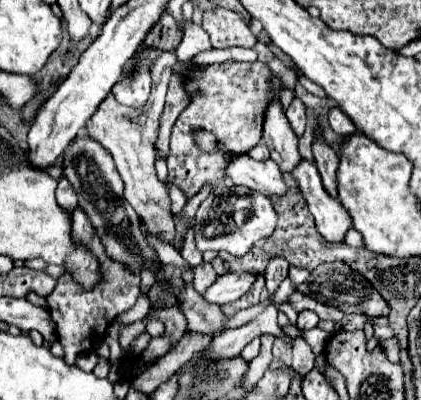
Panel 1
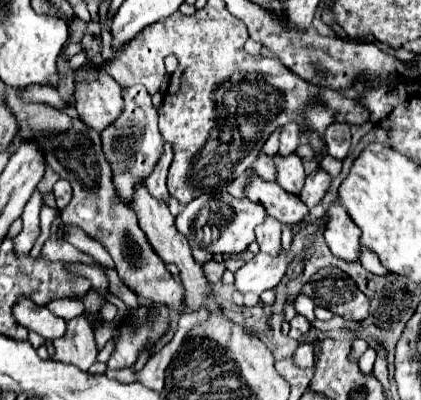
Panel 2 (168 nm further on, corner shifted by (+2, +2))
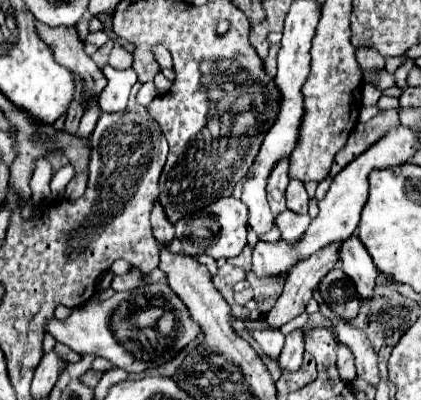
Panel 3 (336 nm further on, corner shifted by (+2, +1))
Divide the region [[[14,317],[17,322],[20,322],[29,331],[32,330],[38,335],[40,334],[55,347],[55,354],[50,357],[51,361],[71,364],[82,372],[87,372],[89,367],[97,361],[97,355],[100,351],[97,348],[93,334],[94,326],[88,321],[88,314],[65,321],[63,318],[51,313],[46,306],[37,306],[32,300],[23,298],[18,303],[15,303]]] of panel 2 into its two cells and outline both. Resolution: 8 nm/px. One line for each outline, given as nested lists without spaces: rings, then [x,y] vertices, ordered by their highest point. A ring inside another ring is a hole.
[[[28,298],[20,299],[14,306],[17,322],[29,331],[40,334],[48,343],[63,338],[67,333],[67,321],[51,313],[46,306],[37,306]]]
[[[88,314],[67,321],[67,333],[63,338],[50,342],[55,347],[51,361],[63,362],[76,366],[82,372],[97,361],[98,352],[93,324],[88,321]]]

